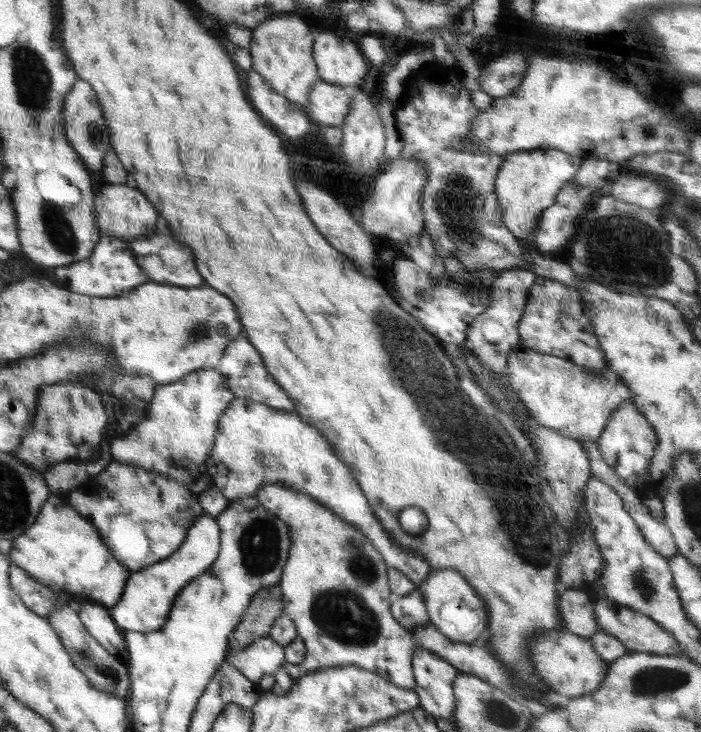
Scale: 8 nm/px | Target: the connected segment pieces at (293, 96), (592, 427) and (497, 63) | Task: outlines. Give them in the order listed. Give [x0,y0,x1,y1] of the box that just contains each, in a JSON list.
[[249,14,319,116],[506,342,632,443],[479,53,526,97]]

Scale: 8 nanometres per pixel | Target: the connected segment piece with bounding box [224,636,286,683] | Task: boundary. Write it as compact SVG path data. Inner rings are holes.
M262 636L244 650L230 648L224 661L232 663L248 680L258 683L265 674L277 673L286 663L286 657L282 644L276 644L270 636Z

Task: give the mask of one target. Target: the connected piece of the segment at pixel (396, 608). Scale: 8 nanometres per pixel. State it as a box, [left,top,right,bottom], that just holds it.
[389,588,430,633]

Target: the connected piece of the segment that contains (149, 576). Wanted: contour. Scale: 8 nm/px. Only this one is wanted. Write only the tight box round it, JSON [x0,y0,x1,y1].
[110,514,220,632]

